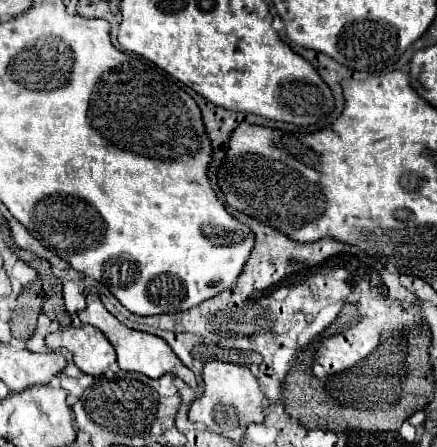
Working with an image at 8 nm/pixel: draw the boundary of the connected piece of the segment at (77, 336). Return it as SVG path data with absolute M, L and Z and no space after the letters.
M91 325L67 327L47 335L45 341L51 349L69 349L75 365L87 375L101 375L111 363L115 363L115 351L107 343L105 335Z

